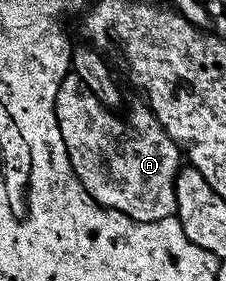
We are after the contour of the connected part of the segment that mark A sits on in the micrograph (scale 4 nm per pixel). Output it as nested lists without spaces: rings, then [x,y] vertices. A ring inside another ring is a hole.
[[[72,72],[56,92],[54,111],[74,175],[99,204],[141,222],[175,217],[174,181],[183,165],[184,154],[153,114],[143,112],[135,126],[125,126],[119,115],[102,106]]]

